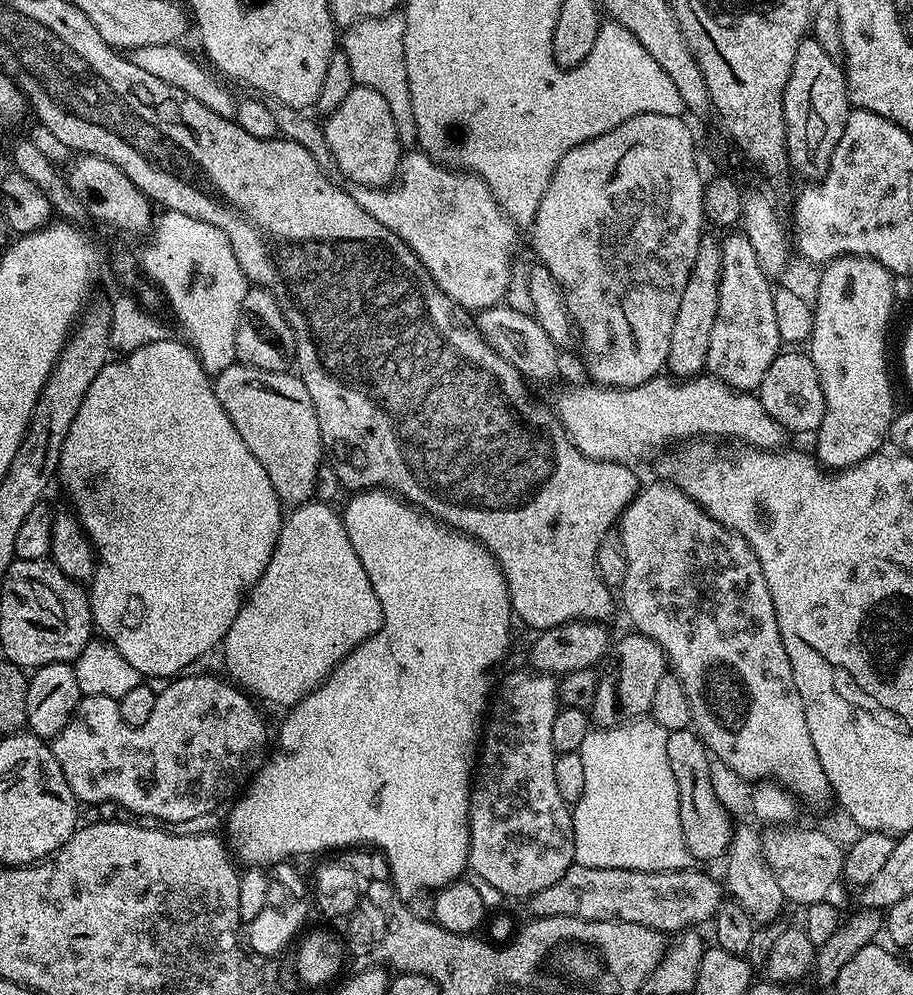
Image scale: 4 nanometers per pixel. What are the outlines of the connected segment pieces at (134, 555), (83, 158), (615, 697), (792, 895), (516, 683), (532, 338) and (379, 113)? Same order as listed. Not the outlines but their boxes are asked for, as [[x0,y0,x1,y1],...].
[[58,338,282,678],[67,154,154,233],[590,632,668,728],[762,826,845,906],[468,672,576,898],[474,302,560,381],[322,86,402,188]]

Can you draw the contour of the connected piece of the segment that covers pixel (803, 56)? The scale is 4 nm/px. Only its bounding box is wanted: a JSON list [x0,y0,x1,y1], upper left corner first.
[784,38,849,182]

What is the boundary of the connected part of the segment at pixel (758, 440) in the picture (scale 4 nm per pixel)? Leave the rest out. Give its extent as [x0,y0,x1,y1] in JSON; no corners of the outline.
[554,374,786,464]

